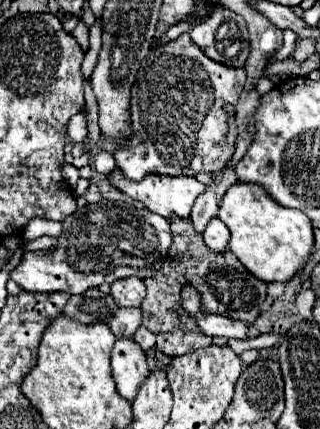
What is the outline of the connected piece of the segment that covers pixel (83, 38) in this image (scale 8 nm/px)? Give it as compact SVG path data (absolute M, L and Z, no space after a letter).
M79 17L79 25L77 25L77 29L73 31L73 37L77 39L77 43L79 43L79 47L83 49L83 53L89 49L89 27L81 21L81 17Z

